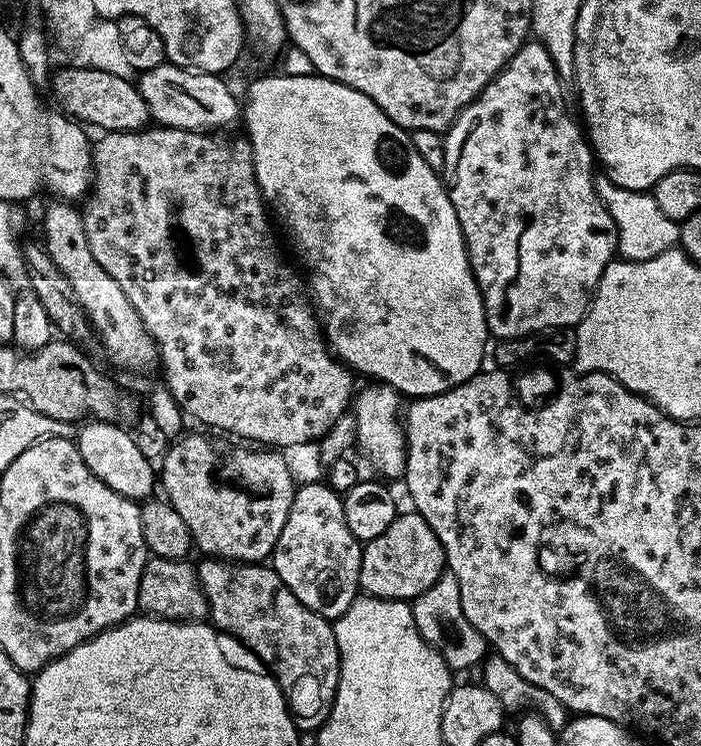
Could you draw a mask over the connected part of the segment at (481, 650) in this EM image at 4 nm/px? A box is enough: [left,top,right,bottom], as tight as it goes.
[411,571,489,669]

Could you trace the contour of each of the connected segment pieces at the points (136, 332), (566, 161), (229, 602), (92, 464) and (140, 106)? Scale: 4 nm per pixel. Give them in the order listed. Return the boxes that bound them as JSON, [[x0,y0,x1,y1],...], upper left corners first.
[[42,202,158,372],[443,42,618,340],[196,558,340,729],[74,420,158,502],[50,66,150,133]]

